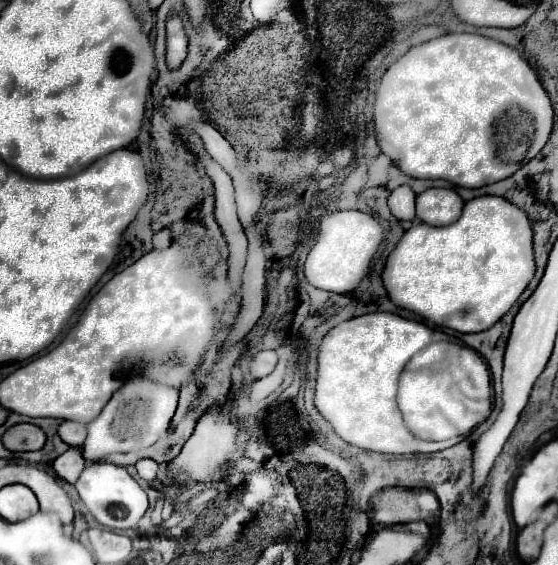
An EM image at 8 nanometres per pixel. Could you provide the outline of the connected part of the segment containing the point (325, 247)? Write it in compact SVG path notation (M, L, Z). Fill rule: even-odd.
M343 210L327 214L319 220L319 236L315 246L309 250L307 260L303 264L303 272L309 284L321 290L331 290L337 294L351 292L361 278L367 276L371 258L377 250L377 246L383 240L383 228L381 224L363 212Z

